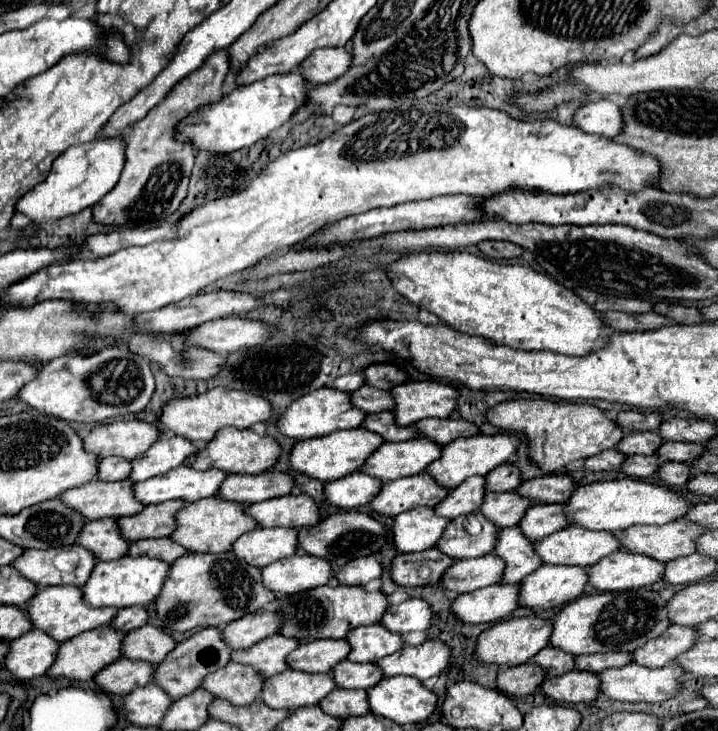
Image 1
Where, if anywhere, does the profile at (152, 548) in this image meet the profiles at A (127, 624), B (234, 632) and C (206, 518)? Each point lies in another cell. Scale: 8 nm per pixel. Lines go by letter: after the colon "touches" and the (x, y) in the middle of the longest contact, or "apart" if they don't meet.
A: apart
B: apart
C: touches (178, 543)

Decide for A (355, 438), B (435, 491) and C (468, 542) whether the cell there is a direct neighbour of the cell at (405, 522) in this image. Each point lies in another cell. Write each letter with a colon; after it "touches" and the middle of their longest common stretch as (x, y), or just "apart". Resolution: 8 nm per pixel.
A: apart
B: touches (412, 508)
C: touches (442, 534)

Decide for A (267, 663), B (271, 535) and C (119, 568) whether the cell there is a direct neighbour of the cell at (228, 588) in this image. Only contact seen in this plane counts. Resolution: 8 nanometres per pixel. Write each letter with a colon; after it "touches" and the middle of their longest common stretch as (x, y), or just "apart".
A: apart
B: touches (243, 560)
C: touches (163, 581)

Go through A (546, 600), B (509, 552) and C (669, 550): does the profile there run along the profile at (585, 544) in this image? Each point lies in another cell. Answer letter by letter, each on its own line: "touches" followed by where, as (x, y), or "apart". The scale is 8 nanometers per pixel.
A: touches (564, 565)
B: touches (536, 553)
C: touches (617, 540)

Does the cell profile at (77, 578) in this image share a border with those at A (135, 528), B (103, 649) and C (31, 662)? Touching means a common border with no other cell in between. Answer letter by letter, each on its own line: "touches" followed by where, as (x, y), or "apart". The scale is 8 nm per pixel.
A: apart
B: apart
C: apart

